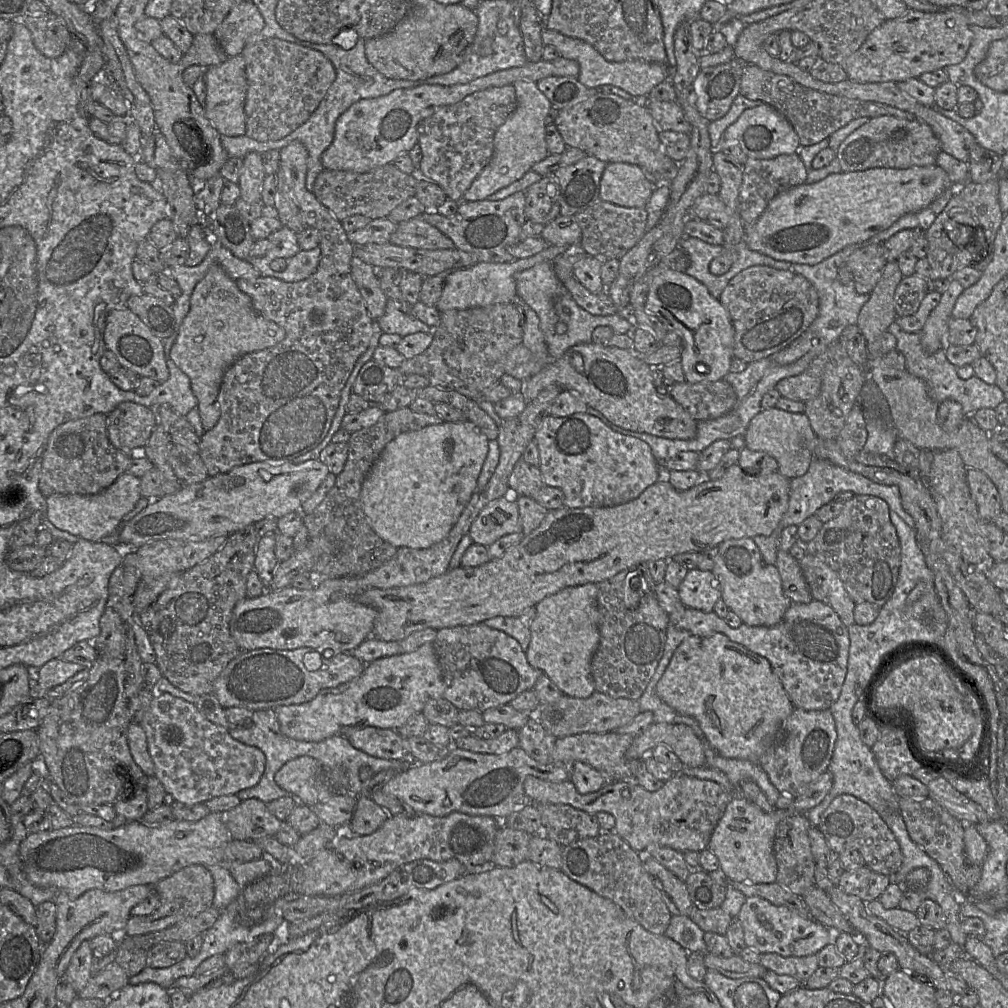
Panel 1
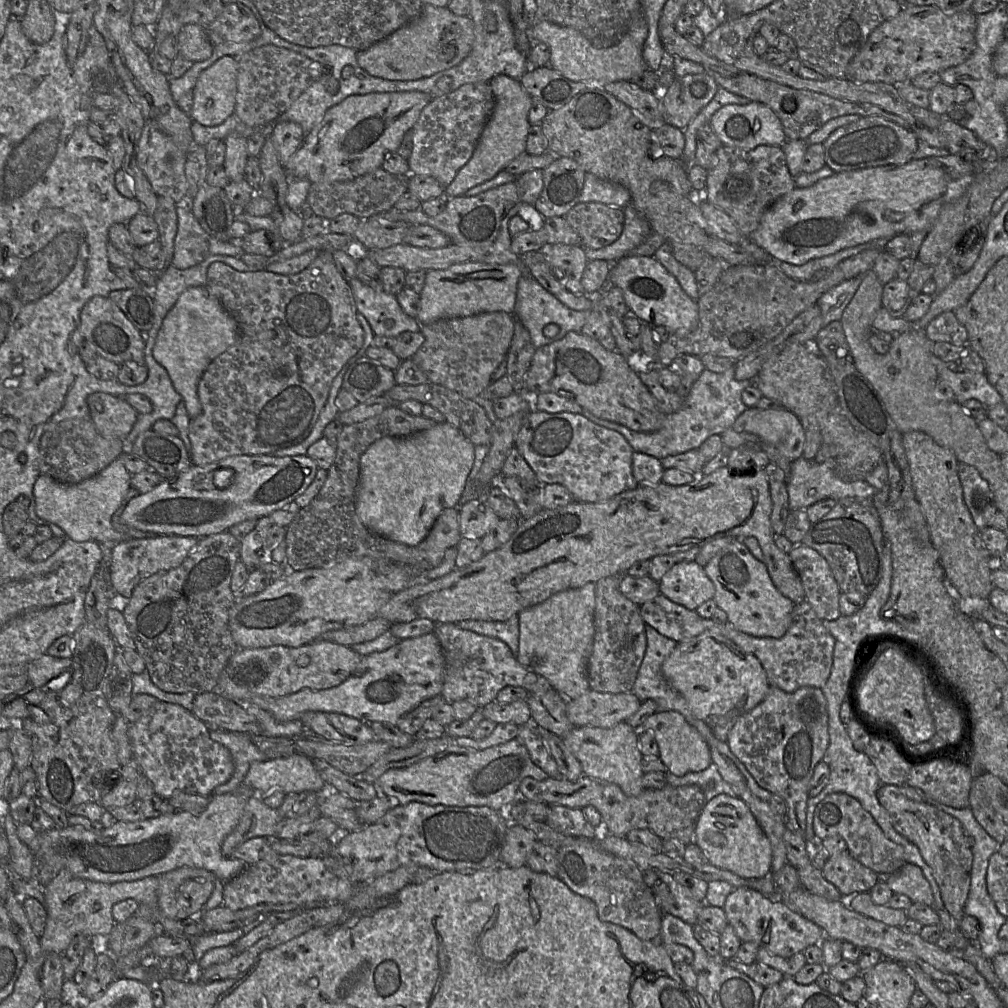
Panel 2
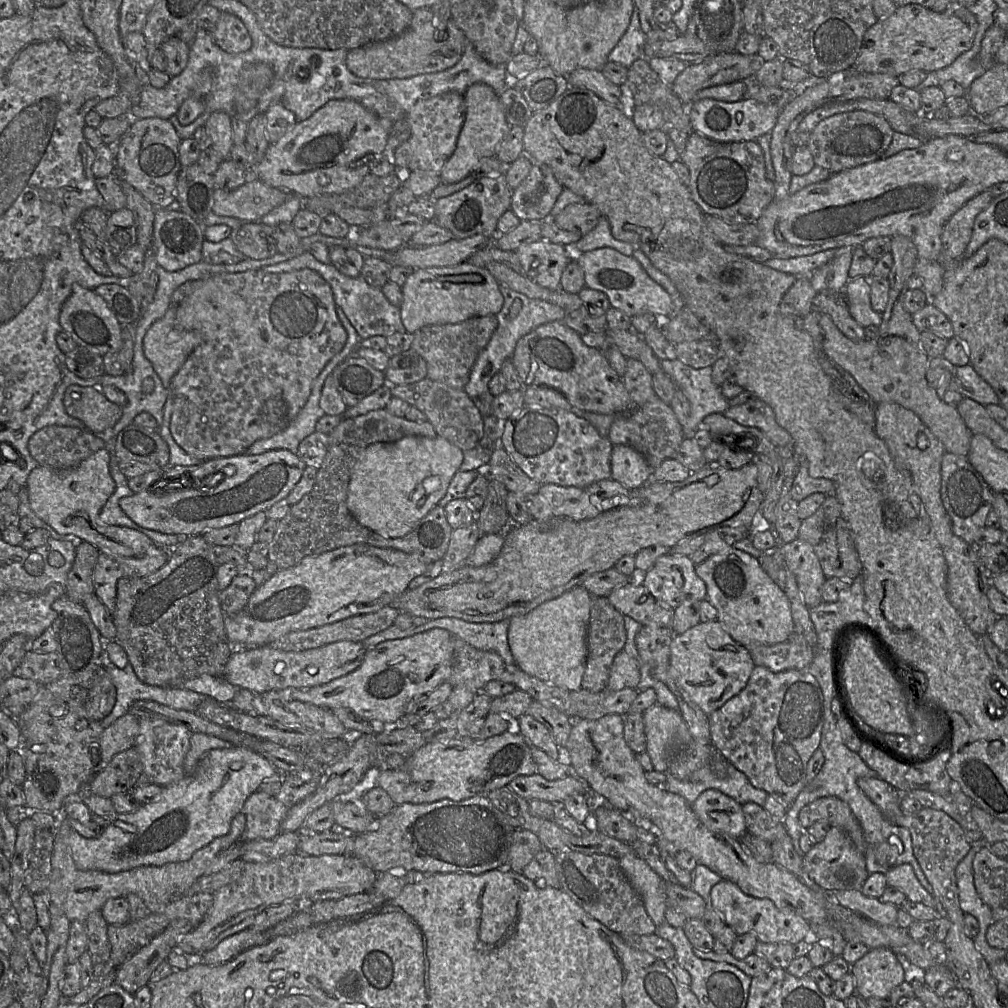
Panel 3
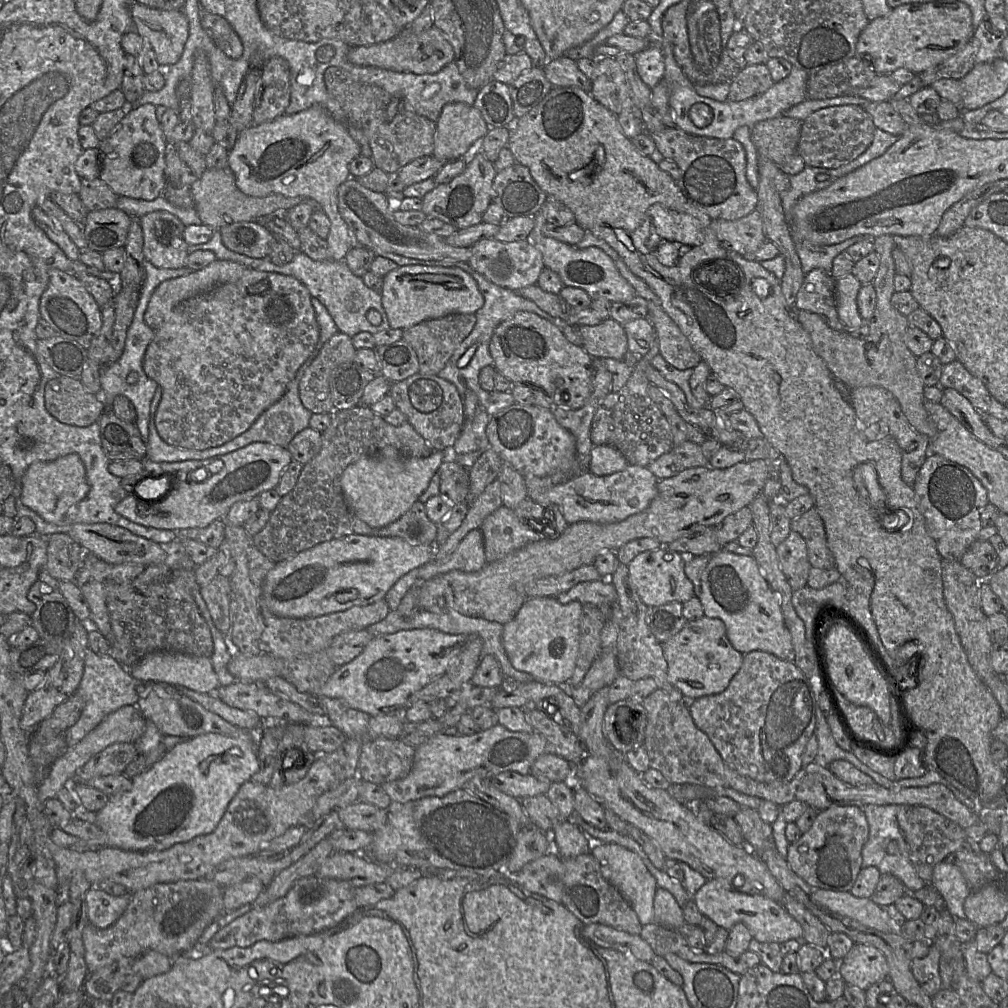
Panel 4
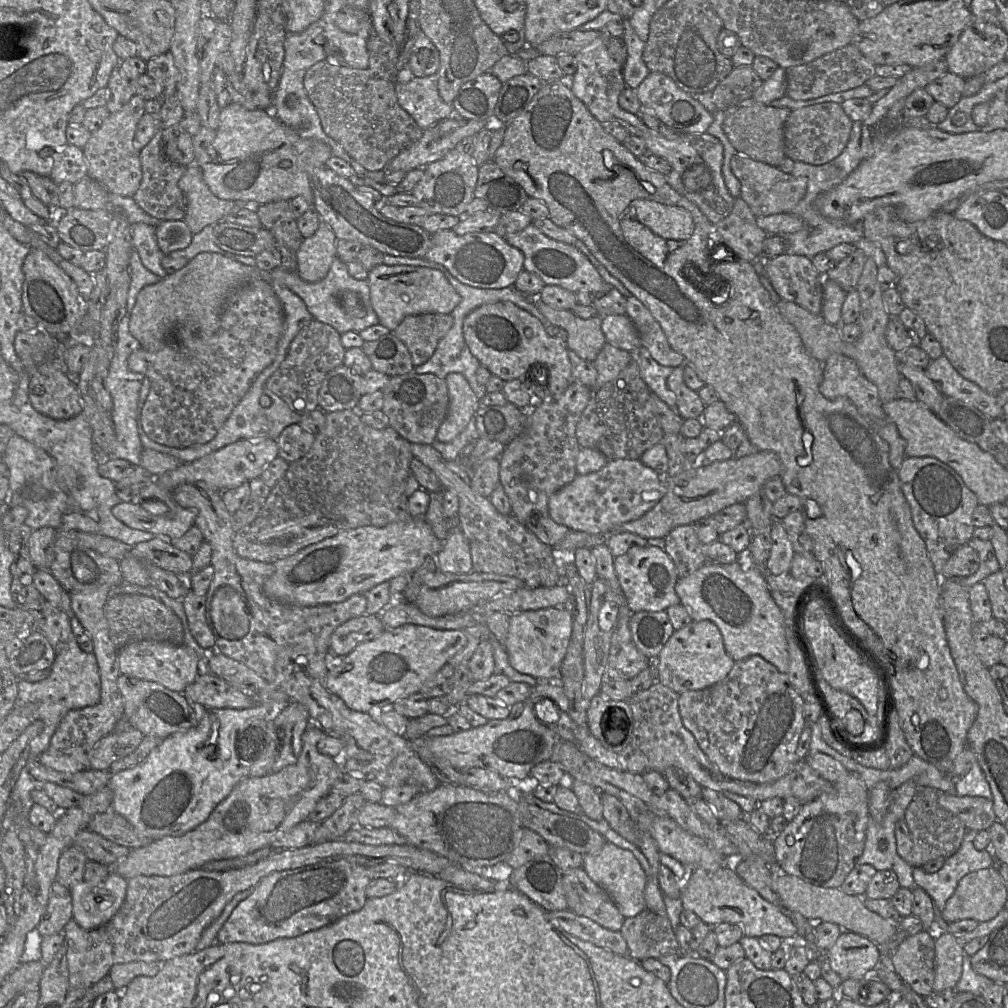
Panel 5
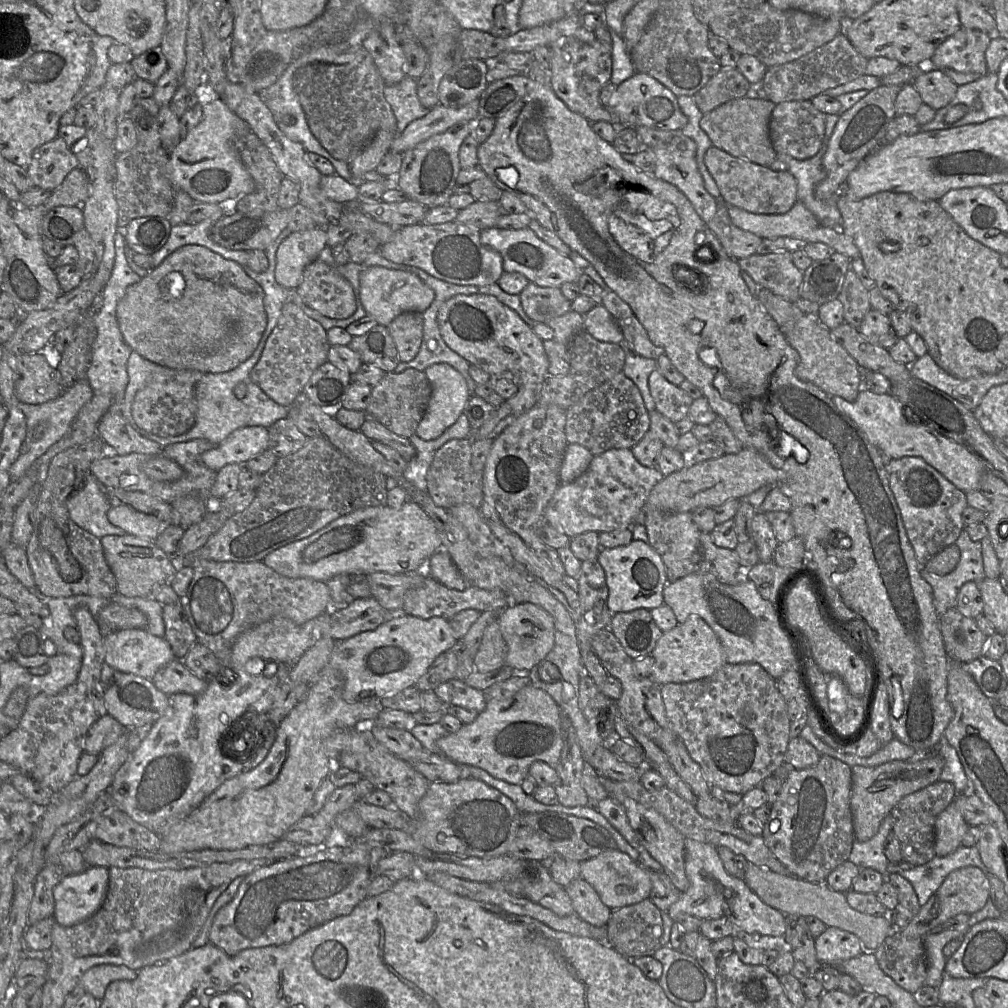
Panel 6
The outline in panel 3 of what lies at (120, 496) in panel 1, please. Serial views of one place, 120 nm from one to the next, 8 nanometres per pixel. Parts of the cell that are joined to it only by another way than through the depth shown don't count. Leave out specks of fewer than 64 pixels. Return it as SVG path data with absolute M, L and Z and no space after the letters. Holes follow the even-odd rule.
M103 448L77 467L56 470L38 466L29 474L26 487L31 509L62 535L74 535L95 546L100 553L122 557L151 556L163 551L145 534L124 526L105 525L99 514L115 491L110 473L111 452Z

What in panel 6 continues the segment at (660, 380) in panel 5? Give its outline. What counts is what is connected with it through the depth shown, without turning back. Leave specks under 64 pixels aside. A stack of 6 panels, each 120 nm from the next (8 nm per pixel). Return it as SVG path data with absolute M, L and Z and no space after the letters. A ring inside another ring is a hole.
M623 340L620 345L626 354L622 372L639 388L647 410L649 412L656 410L649 388L649 376L653 371L658 369L657 361L638 354L626 340Z

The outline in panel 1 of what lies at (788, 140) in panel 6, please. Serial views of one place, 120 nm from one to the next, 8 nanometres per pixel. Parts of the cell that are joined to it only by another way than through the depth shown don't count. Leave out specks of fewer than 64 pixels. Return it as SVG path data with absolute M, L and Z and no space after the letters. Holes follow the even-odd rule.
M880 116L869 119L840 144L836 158L842 172L864 171L872 168L907 169L914 166L935 165L941 144L932 128L915 118L898 119Z

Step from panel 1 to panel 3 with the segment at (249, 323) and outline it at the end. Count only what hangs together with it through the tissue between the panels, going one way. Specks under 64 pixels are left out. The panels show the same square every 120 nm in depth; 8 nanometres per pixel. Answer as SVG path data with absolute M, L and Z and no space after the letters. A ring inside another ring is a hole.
M171 305L165 314L152 324L143 339L145 356L166 389L188 356L202 342L200 334L176 327L177 306Z

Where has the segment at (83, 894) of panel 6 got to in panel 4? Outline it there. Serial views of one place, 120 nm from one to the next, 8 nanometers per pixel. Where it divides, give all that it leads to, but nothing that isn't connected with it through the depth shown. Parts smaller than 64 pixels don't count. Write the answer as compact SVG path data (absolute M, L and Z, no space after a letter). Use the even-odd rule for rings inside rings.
M92 887L85 895L89 925L105 929L112 926L125 912L130 894L112 896L100 889Z

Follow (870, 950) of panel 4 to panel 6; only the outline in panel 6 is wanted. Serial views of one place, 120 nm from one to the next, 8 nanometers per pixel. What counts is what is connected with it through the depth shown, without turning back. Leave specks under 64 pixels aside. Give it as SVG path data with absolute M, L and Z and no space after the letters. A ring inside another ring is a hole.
M827 927L815 939L815 949L818 960L828 966L840 964L865 951L857 936L836 927Z

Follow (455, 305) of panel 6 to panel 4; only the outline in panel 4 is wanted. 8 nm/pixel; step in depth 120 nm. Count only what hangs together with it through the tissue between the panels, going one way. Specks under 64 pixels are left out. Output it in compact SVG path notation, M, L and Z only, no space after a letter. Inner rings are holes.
M517 312L500 323L489 343L493 366L514 384L528 384L543 390L550 401L565 409L579 409L590 398L593 357L569 342L556 325L531 312Z

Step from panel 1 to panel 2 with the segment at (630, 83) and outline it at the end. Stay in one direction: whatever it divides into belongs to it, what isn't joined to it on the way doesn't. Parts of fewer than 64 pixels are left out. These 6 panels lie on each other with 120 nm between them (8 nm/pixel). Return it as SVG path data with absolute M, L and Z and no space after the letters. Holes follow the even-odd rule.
M642 11L633 16L628 30L621 40L609 48L597 48L579 31L548 21L534 19L531 25L531 35L535 42L542 42L549 47L551 52L549 67L574 82L631 82L648 70L642 54L648 35L648 25Z

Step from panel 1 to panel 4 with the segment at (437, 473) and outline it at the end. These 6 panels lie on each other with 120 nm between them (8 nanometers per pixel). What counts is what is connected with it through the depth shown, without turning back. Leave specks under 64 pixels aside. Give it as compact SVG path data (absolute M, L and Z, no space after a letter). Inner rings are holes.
M387 446L375 456L360 458L343 471L341 489L345 503L357 518L369 526L373 528L388 526L403 516L419 500L444 461L443 451L432 450L429 456L423 458L402 458L395 447Z

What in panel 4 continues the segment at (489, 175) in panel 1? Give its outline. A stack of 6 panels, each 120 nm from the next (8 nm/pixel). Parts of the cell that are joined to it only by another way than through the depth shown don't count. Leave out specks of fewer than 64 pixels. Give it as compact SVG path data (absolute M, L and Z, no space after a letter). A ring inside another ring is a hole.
M462 102L446 104L435 121L433 156L445 162L462 158L471 147L478 146L482 138L487 134L489 127L483 119L480 111L473 105Z

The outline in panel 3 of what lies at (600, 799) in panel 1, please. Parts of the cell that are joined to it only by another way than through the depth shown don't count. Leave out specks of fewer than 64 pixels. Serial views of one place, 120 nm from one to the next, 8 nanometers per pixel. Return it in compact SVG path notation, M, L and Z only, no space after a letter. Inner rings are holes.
M539 774L518 776L506 787L526 801L546 801L556 806L561 806L566 798L574 794L595 795L586 782L574 774L553 781L548 781Z

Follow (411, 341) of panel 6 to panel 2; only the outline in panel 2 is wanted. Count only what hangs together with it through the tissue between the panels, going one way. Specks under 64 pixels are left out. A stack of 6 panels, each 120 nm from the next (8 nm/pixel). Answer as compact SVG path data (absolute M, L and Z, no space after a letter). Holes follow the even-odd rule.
M506 312L443 318L422 326L425 340L412 357L431 383L475 400L492 383L492 374L507 357L515 329L515 316Z

